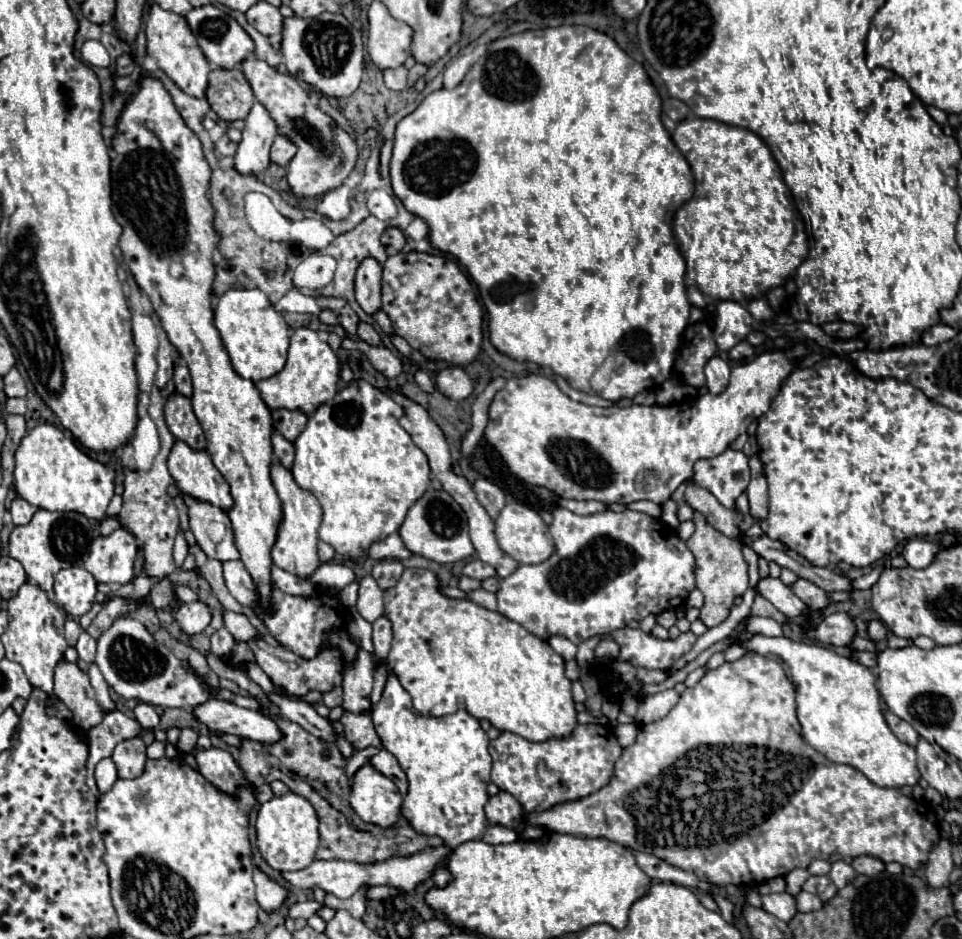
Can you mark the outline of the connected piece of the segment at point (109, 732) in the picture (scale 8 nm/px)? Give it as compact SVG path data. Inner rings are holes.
M111 711L103 717L103 721L99 725L95 725L89 731L89 759L87 759L87 785L93 791L93 795L99 799L101 793L95 785L93 779L93 769L99 763L99 759L109 757L113 753L113 747L119 741L131 739L135 735L141 733L141 725L137 719L131 719L127 715L123 715L121 711Z

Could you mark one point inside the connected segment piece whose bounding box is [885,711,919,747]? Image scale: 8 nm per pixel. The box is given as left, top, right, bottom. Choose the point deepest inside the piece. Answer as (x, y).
(904, 731)

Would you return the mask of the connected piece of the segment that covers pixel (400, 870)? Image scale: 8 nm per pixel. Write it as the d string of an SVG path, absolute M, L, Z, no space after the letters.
M433 847L433 849L423 849L421 853L417 853L413 857L391 857L383 863L373 863L373 865L359 865L359 863L351 863L351 861L319 861L319 859L315 859L309 867L299 869L299 871L291 871L291 873L281 873L281 877L297 889L305 891L305 889L321 887L325 893L333 893L339 899L351 897L361 885L391 885L403 893L409 893L411 889L415 889L417 883L429 879L437 865L447 865L447 857L449 857L447 847Z

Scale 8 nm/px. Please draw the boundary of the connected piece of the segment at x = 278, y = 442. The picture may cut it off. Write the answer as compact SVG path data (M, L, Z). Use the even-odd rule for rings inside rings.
M273 433L273 451L275 451L275 459L285 467L291 469L293 465L293 443L289 443L287 439L283 439L279 433Z

